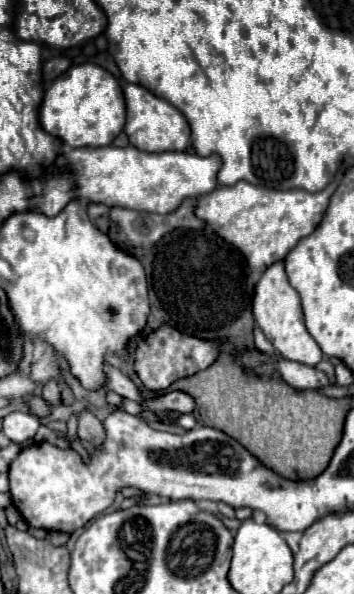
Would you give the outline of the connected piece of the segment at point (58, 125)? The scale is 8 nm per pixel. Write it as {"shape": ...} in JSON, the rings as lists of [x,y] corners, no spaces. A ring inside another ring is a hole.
{"shape":[[[86,63],[62,73],[44,95],[40,127],[68,147],[106,147],[124,129],[126,109],[120,83],[102,67]]]}

